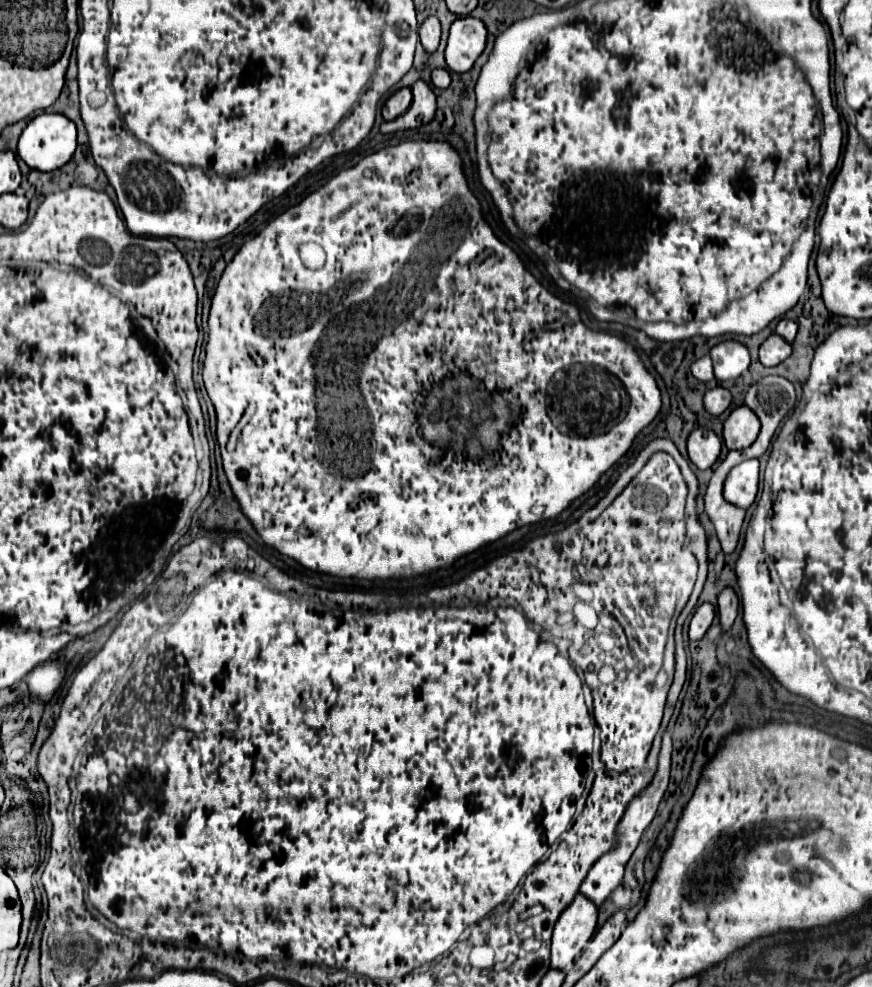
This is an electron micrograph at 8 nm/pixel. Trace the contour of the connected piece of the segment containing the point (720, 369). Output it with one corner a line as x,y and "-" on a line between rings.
724,340
710,350
710,358
714,364
714,376
720,382
736,380
750,366
750,354
746,346
736,340

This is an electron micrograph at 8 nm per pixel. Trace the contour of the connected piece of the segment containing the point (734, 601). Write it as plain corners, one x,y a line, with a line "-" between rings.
726,588
720,596
718,596
718,614
720,614
720,628
722,632
728,632
736,620
738,614
738,598
736,592

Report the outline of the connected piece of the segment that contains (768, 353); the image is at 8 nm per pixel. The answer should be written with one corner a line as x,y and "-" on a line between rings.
772,334
770,338
766,338
760,346
760,362
764,366
778,366
790,354
792,354
792,346
778,334

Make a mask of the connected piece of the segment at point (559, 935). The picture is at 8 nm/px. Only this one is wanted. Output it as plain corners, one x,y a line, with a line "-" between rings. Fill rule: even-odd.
576,894
574,902
560,914
554,934
552,934
552,950
550,950
550,968
566,970
574,958
582,952
586,942
592,938
596,930
598,908
586,896

